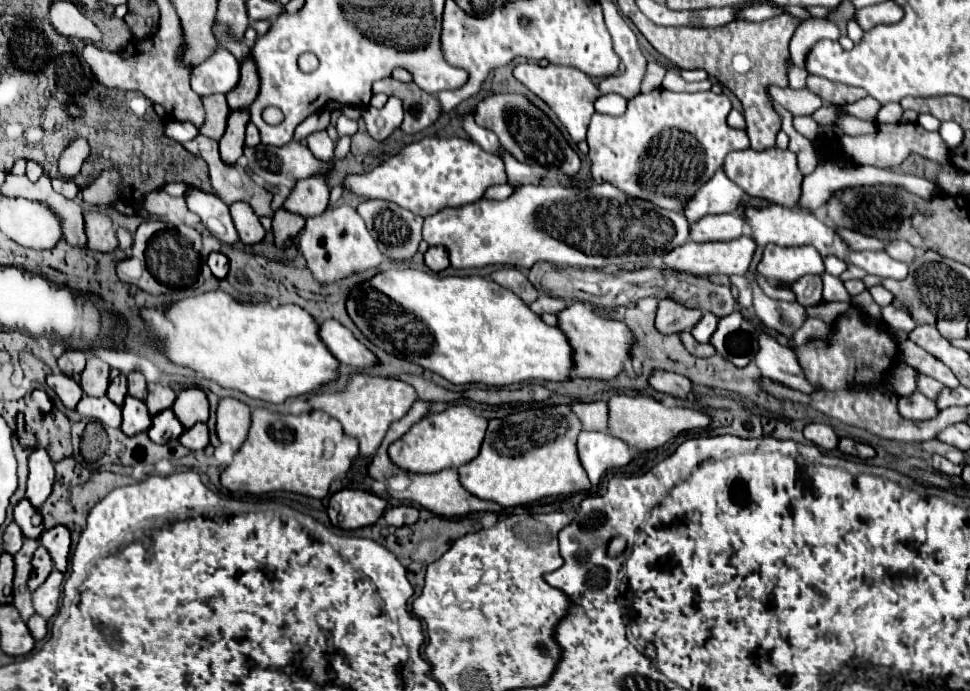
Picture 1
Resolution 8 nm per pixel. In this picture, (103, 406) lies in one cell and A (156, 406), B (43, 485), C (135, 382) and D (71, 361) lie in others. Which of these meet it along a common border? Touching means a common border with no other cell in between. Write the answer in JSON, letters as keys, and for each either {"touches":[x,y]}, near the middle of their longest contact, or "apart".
{"A":"apart","B":"apart","C":"apart","D":"apart"}

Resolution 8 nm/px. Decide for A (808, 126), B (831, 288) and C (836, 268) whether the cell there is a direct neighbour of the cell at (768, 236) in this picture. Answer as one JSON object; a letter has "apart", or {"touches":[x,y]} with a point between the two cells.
{"A":"apart","B":"apart","C":{"touches":[836,257]}}

